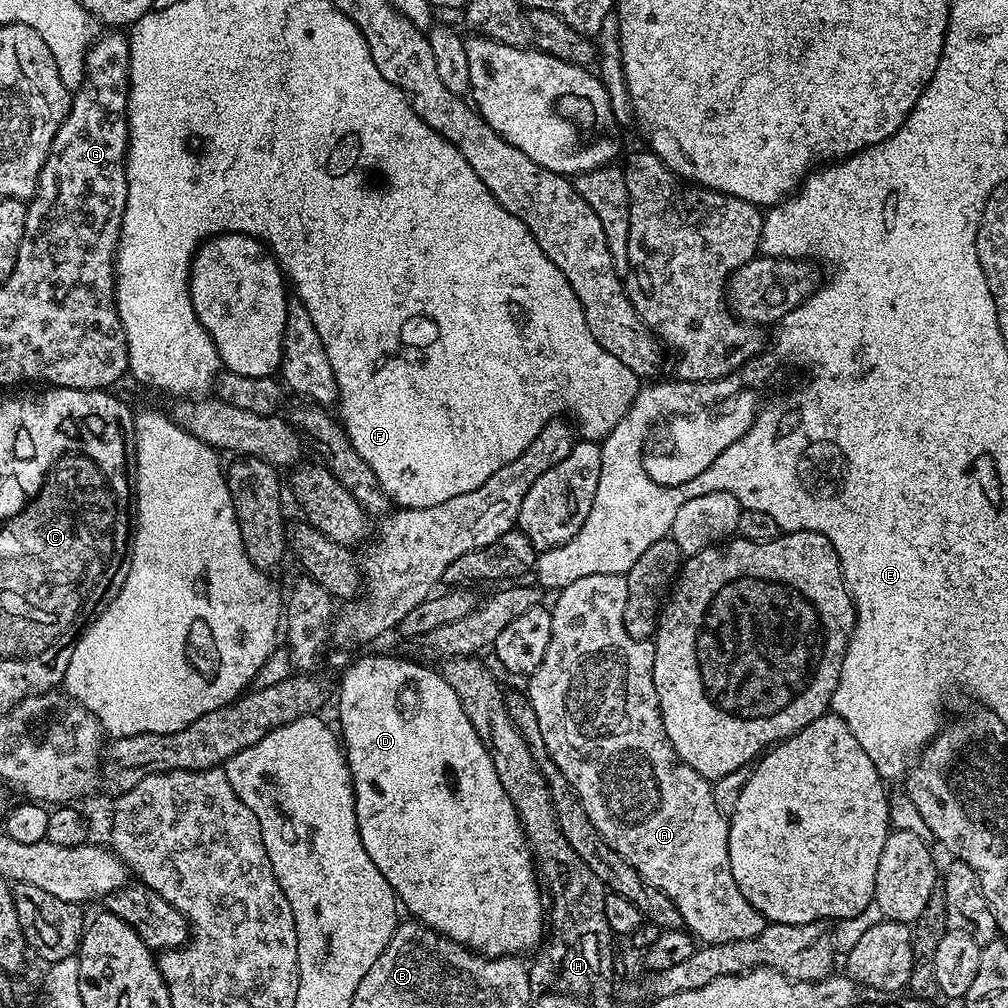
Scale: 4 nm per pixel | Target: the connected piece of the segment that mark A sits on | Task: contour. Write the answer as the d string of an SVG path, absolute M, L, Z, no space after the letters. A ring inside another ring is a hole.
M590 574L590 578L578 578L578 582L570 582L570 586L559 589L556 605L551 605L552 637L550 646L546 646L546 658L527 677L526 695L534 706L534 714L538 718L538 730L542 730L542 742L548 751L548 757L562 770L568 785L578 794L582 806L586 806L586 814L590 814L590 822L598 826L602 838L615 852L622 854L638 874L646 882L658 886L678 906L678 910L684 919L684 928L697 941L704 944L721 944L722 942L742 942L742 938L755 938L762 934L766 921L761 912L756 912L750 902L738 890L734 882L734 874L728 876L730 870L730 854L728 853L728 825L729 821L715 805L713 785L698 770L694 770L688 764L684 764L676 754L676 750L668 734L664 729L664 716L660 713L660 699L654 680L654 662L656 661L656 645L652 640L635 640L628 633L628 627L624 621L624 611L628 601L628 578L624 574Z

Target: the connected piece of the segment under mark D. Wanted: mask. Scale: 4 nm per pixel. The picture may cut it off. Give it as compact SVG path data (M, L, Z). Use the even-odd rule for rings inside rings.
M364 656L357 664L352 664L348 668L348 673L344 676L344 681L340 684L340 728L339 735L342 737L342 747L348 757L348 768L352 772L352 789L356 791L356 821L358 822L358 830L362 838L362 846L366 850L366 854L370 854L370 858L374 862L374 866L378 866L378 870L382 870L382 874L390 882L390 886L396 891L397 901L401 905L404 904L409 908L411 915L419 920L421 924L428 928L433 928L435 932L441 932L443 936L449 936L454 942L463 944L465 948L480 953L481 956L495 958L497 956L514 956L519 957L520 952L535 953L541 947L542 941L546 936L546 900L542 895L542 884L538 879L538 864L534 859L532 845L528 843L528 837L524 835L524 828L520 824L520 815L517 814L515 806L506 790L502 786L502 782L498 778L498 770L494 768L494 762L488 753L488 747L482 742L482 738L476 732L474 726L470 722L470 718L466 714L466 710L462 706L462 702L458 698L458 694L454 694L454 690L440 675L439 671L423 668L420 664L415 664L412 660L399 660L396 656Z

